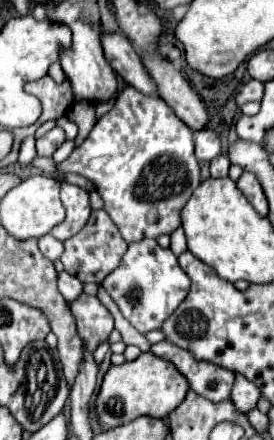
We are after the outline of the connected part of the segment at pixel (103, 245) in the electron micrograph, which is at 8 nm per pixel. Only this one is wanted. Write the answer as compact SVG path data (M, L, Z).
M100 209L100 211L92 211L88 223L74 237L64 241L62 263L64 263L64 269L68 273L72 273L74 277L80 277L80 281L102 283L108 273L112 273L116 267L120 267L126 249L128 249L128 243L118 233L114 221L110 219L110 215L104 209Z

